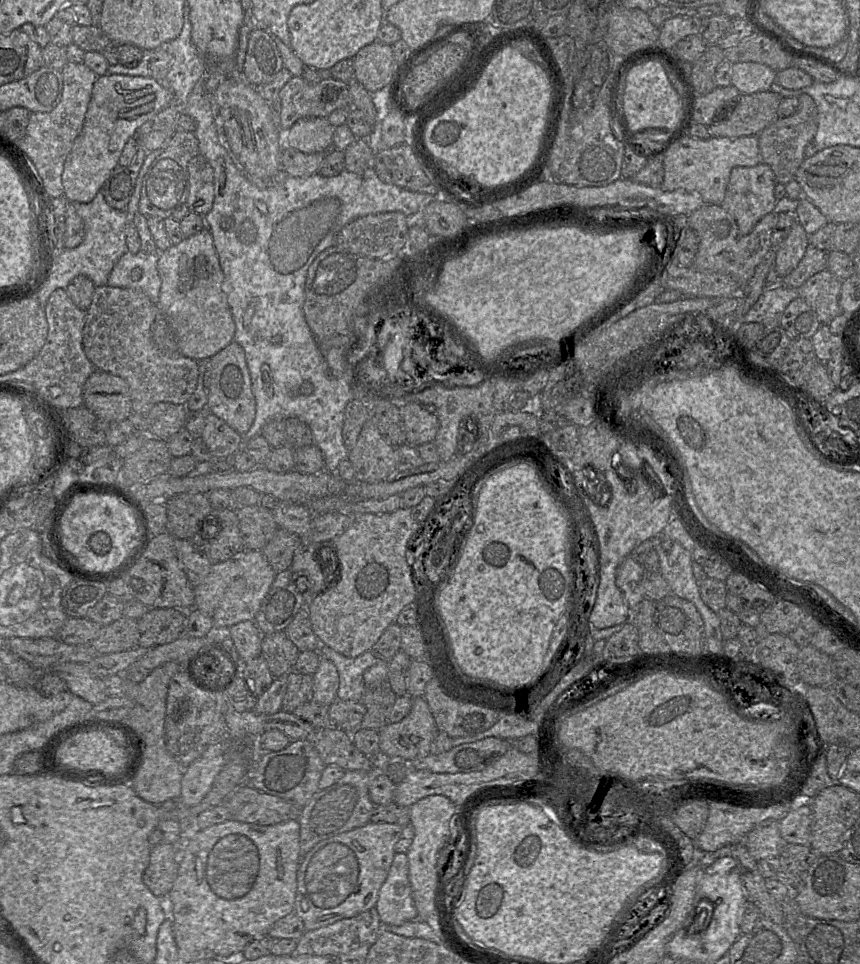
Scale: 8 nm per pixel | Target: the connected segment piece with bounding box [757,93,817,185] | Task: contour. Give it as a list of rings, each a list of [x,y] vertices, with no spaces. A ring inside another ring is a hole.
[[[805,93],[798,98],[799,108],[795,114],[779,118],[757,136],[762,156],[761,163],[771,167],[776,177],[776,183],[784,185],[795,180],[796,173],[806,158],[806,147],[814,141],[817,133],[817,107],[814,100]]]

